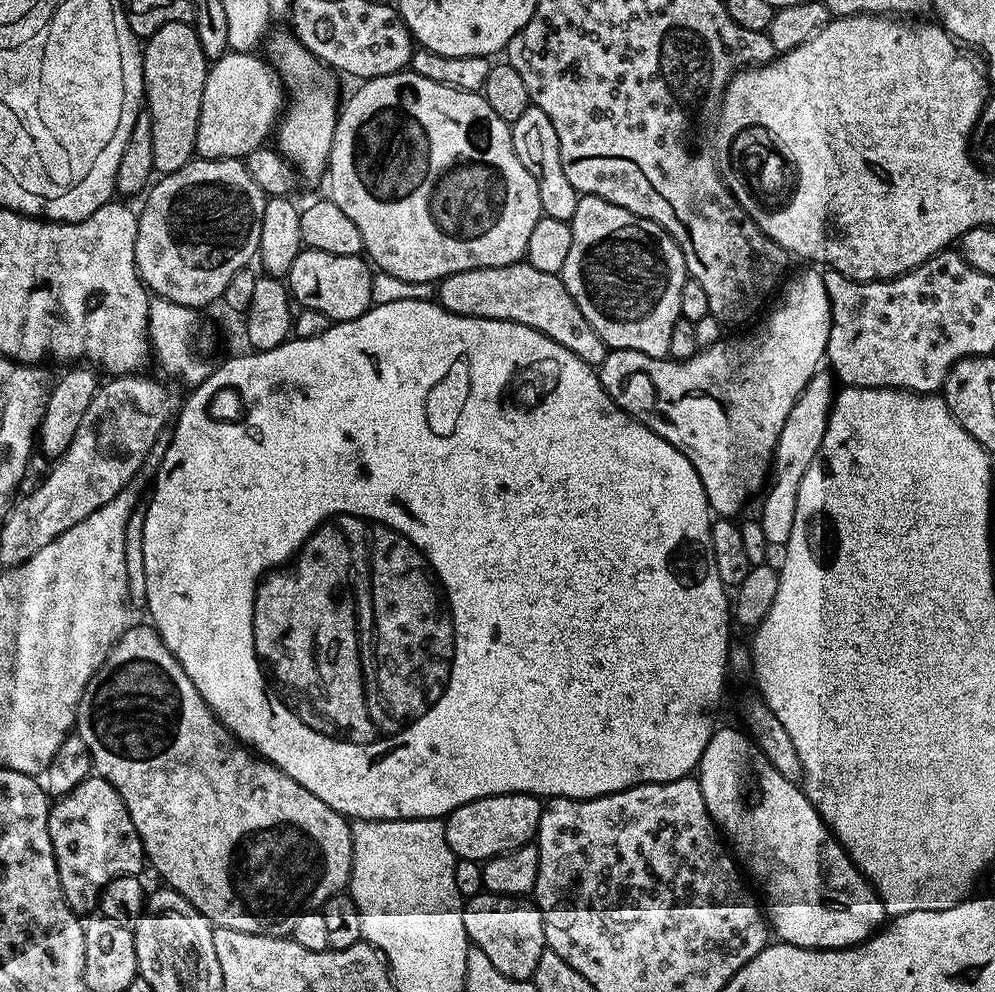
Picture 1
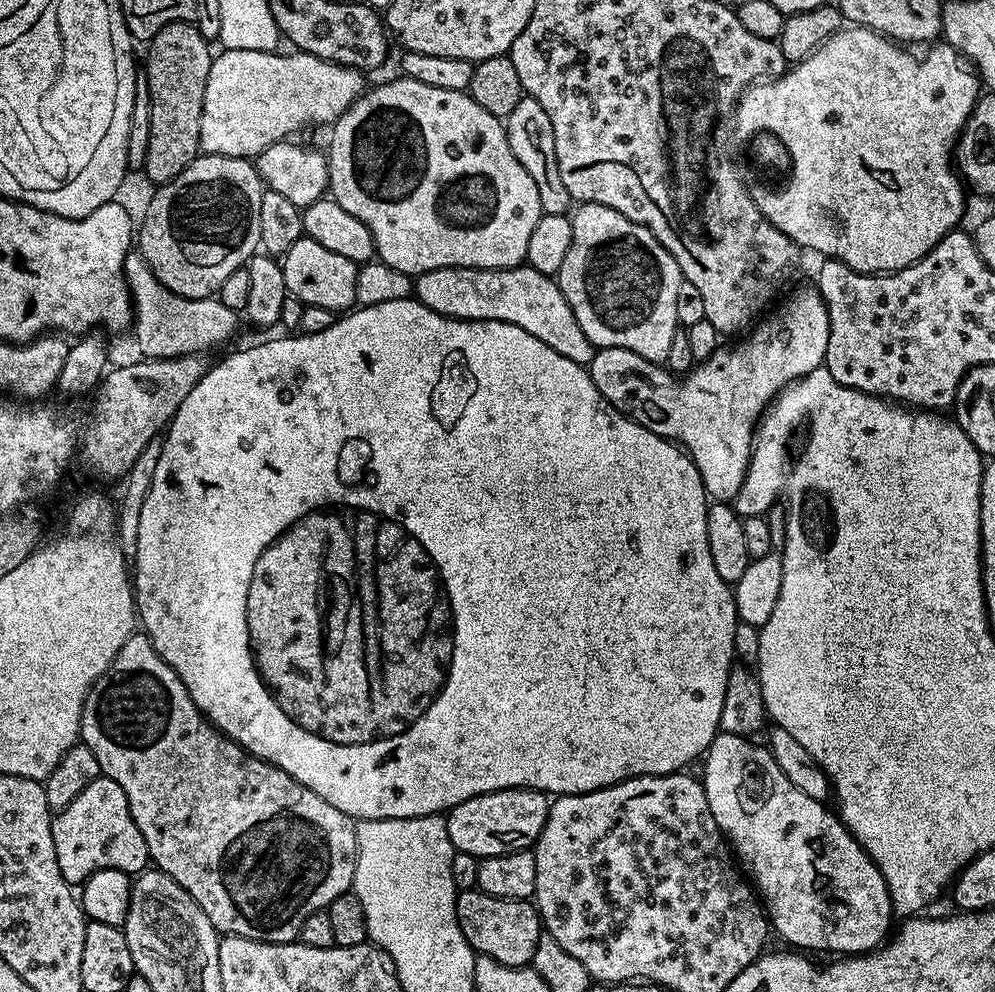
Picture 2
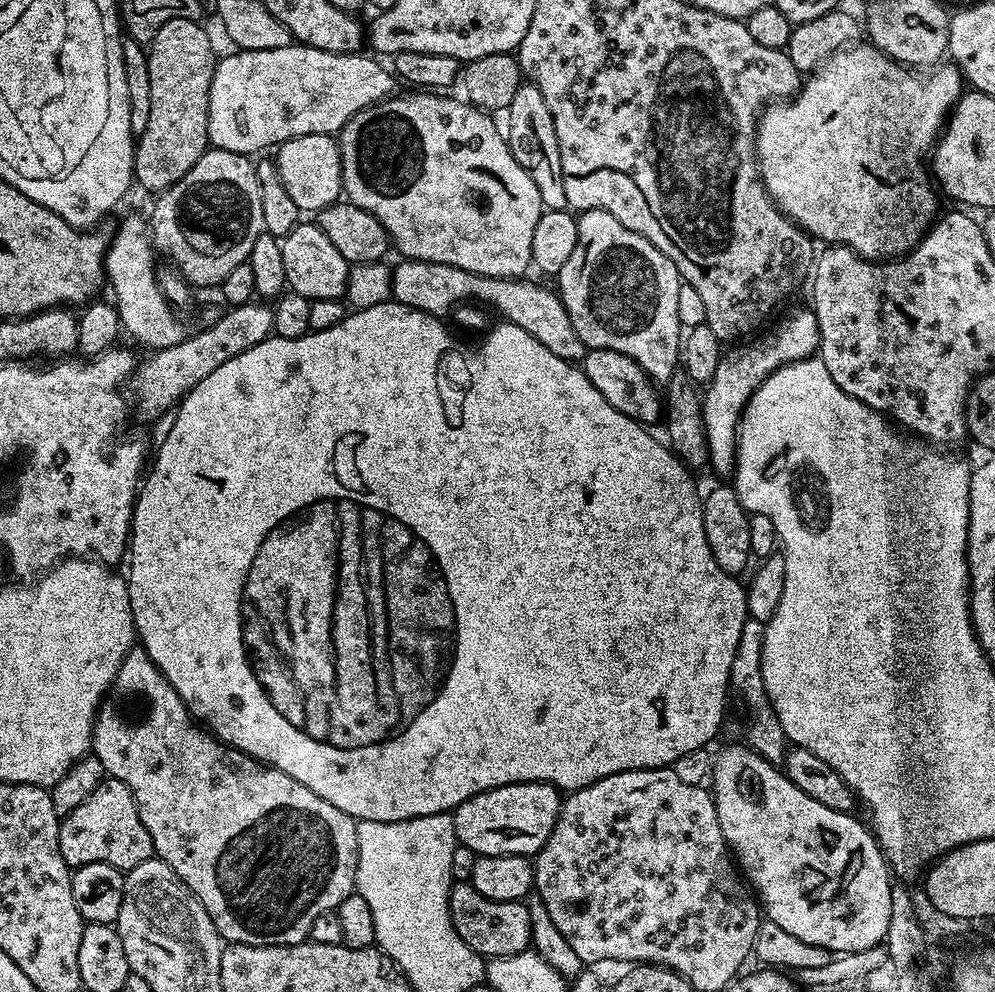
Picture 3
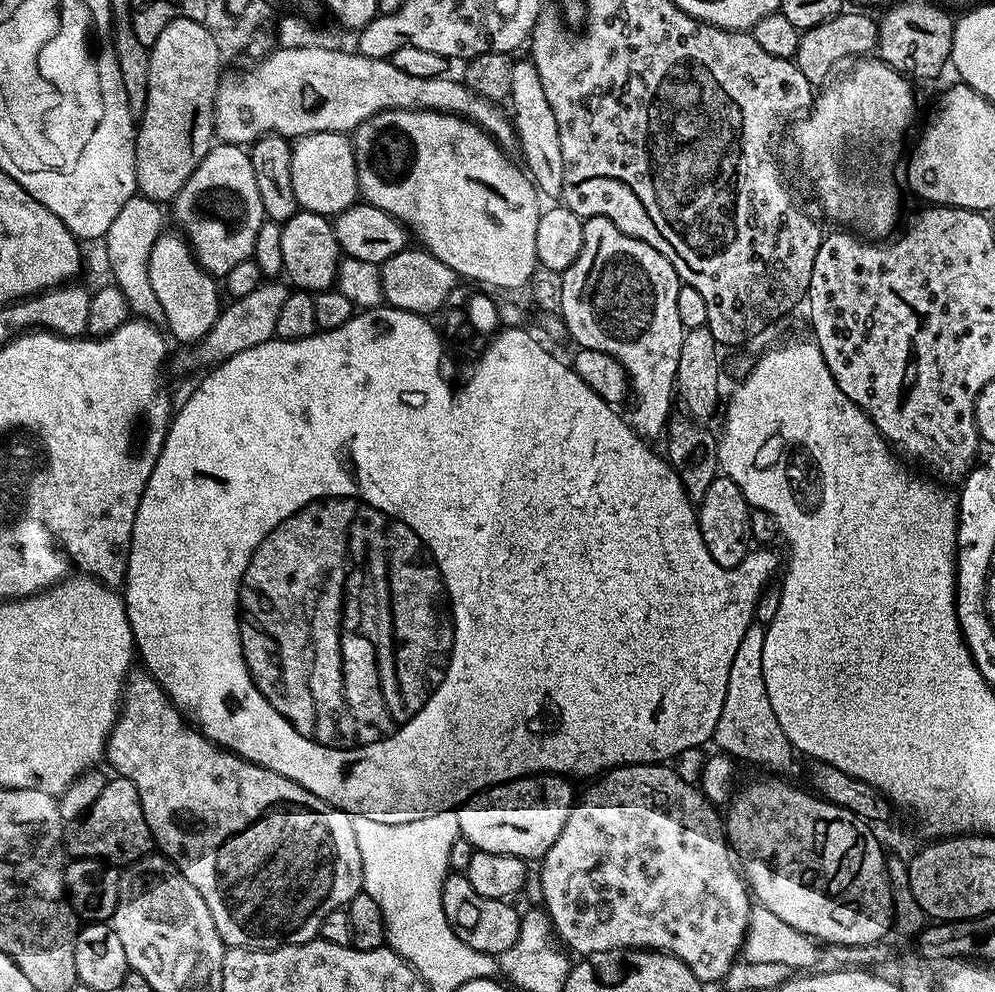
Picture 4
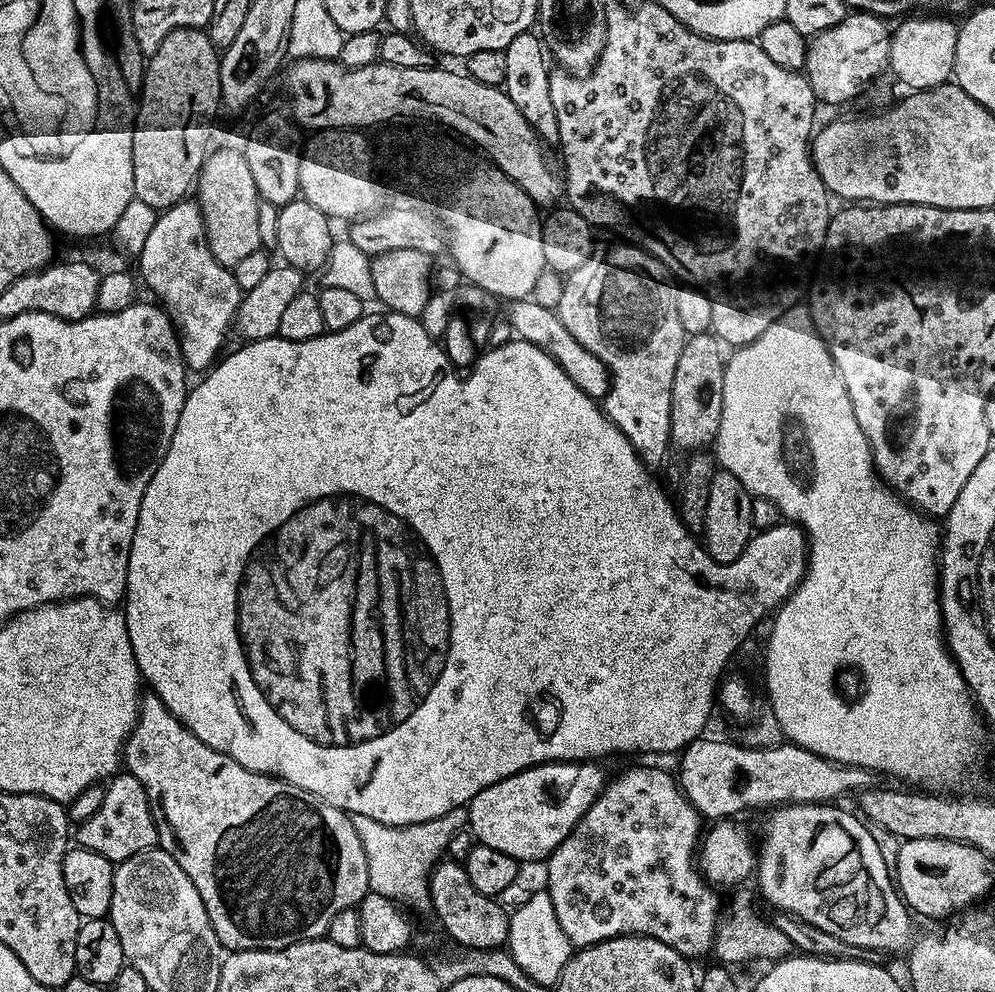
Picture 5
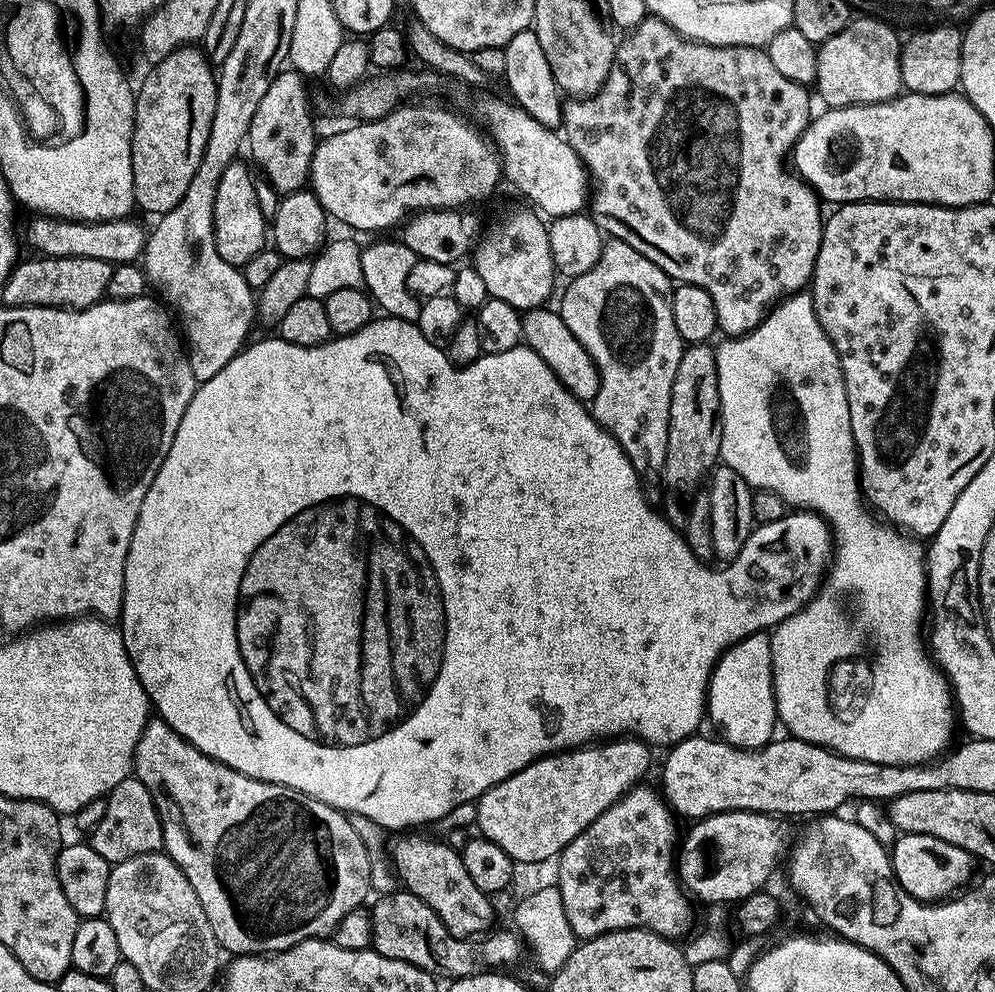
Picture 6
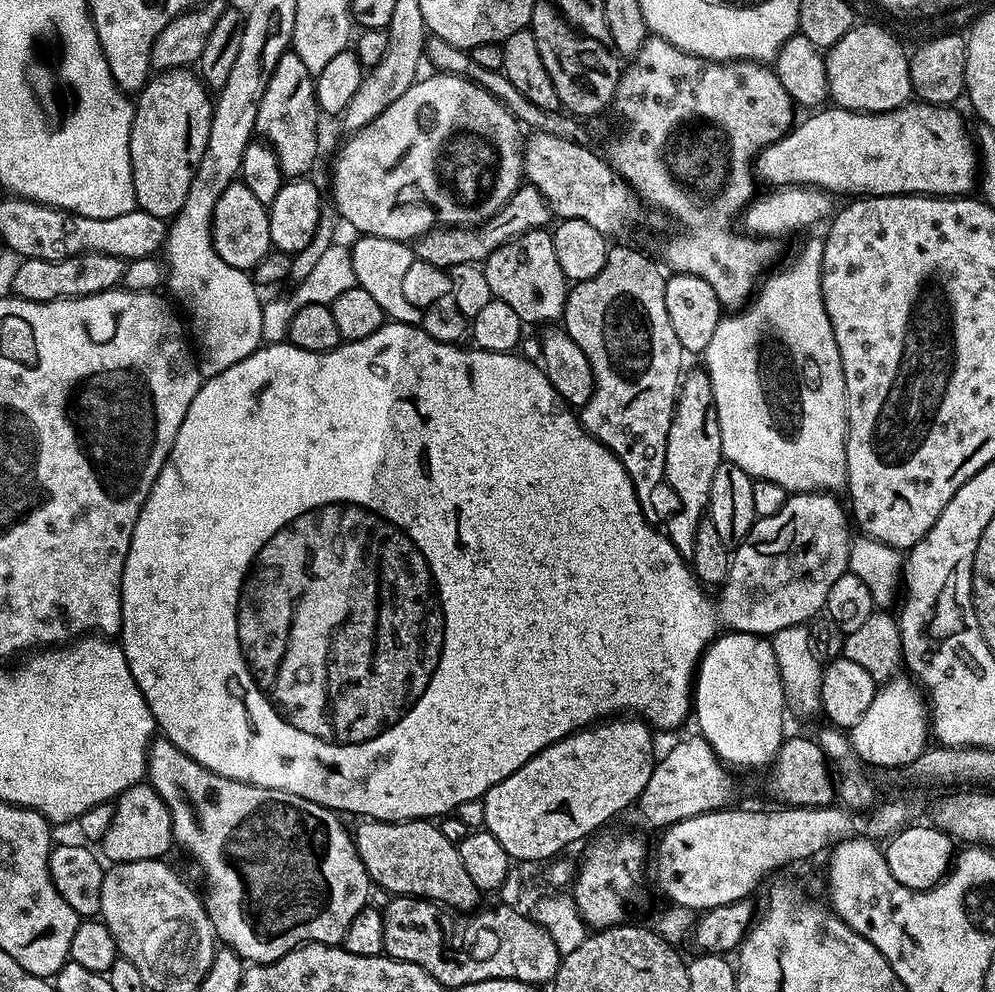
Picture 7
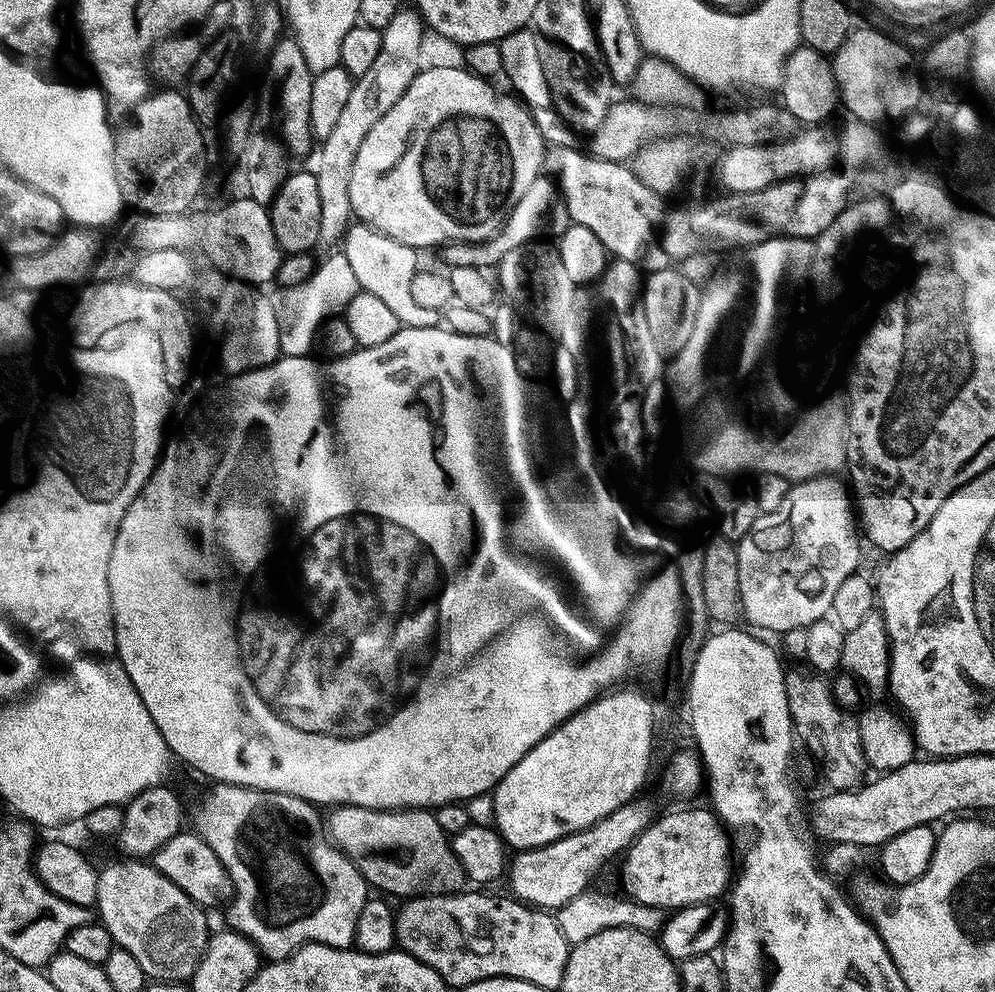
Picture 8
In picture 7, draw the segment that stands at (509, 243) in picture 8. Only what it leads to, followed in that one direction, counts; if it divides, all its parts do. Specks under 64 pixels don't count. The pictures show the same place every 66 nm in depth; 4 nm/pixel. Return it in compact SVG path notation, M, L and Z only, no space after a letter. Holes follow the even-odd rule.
M524 182L513 196L508 197L502 208L494 212L483 224L431 228L424 235L416 237L414 252L419 259L445 270L463 264L479 265L487 260L490 254L494 254L498 246L510 242L515 236L521 236L535 228L547 229L548 219L553 219L553 216L552 209L548 207L548 199L533 184Z

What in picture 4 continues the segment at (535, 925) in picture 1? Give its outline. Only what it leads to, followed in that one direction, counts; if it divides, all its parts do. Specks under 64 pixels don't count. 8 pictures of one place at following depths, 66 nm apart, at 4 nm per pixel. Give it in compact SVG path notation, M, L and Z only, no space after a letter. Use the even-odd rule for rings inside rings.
M449 874L442 886L442 910L446 910L446 922L454 930L466 946L474 946L474 950L482 950L482 954L490 954L499 958L514 942L518 942L521 913L516 912L514 903L498 898L485 898L470 886L467 875Z

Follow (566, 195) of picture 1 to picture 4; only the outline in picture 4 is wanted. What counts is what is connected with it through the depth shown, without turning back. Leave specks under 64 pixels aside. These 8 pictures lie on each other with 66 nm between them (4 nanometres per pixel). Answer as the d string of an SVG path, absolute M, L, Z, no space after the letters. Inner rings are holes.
M517 59L512 65L514 82L510 97L510 119L514 129L514 140L520 144L520 152L524 155L523 167L531 181L545 197L559 197L564 191L564 163L562 162L562 142L558 142L558 121L554 118L554 110L550 110L550 102L542 90L542 82L538 78L538 70L534 70L531 59Z

